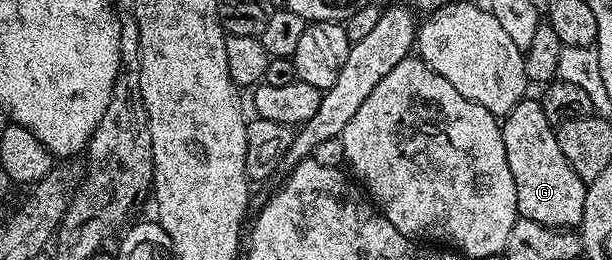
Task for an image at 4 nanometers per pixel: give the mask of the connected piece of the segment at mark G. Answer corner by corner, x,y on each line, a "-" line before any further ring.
525,97
511,112
502,116
501,126
505,157
509,157
509,173
513,173
513,185
517,185
517,209
520,216
546,227
578,228
585,213
587,184
581,181
581,177
577,177
577,173
573,173
569,161
565,161
565,153
561,153
561,145
557,145
556,128
545,117
545,109
541,109
538,98

